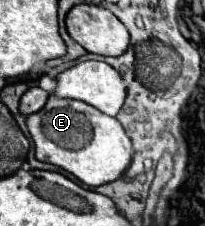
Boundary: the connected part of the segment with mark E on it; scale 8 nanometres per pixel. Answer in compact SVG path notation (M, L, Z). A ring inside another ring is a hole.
M50 96L48 104L40 112L26 118L26 126L36 146L36 158L40 162L50 162L64 172L70 172L86 186L100 186L112 182L122 176L124 168L130 164L132 144L124 128L118 124L116 118L106 116L84 102L56 100L54 96ZM98 136L104 140L104 146Z

